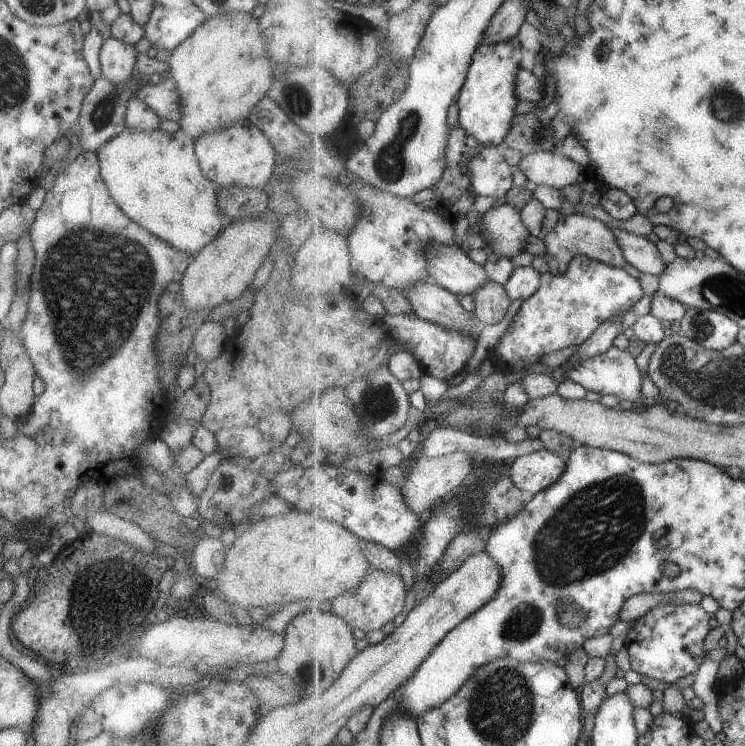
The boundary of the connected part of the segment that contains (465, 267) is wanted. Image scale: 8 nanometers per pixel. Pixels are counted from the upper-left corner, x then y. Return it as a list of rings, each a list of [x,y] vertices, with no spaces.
[[[432,242],[426,250],[428,258],[428,270],[430,270],[431,280],[444,286],[447,290],[457,294],[474,295],[478,288],[492,281],[490,274],[485,266],[477,264],[468,256],[461,246],[452,246],[452,244],[438,244]]]

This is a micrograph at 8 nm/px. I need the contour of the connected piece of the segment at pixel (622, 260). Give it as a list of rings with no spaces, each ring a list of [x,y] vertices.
[[[564,213],[560,224],[552,232],[548,232],[548,236],[543,240],[546,244],[545,257],[548,258],[547,264],[550,264],[551,272],[554,275],[568,271],[572,260],[581,255],[587,255],[598,262],[614,266],[614,268],[625,268],[626,264],[629,263],[624,253],[624,246],[620,244],[620,238],[616,236],[616,230],[613,230],[600,220],[582,214]]]

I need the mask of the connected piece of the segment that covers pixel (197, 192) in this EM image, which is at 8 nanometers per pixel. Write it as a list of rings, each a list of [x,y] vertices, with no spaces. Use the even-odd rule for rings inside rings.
[[[126,129],[95,153],[101,176],[116,205],[150,234],[192,258],[212,242],[222,228],[217,188],[200,169],[192,138],[184,132],[138,132]]]

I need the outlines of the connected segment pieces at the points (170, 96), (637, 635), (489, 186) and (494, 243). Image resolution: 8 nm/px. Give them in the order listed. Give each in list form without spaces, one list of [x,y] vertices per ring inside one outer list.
[[[169,76],[156,86],[149,83],[138,88],[135,97],[142,100],[161,121],[178,121],[182,118],[180,96],[174,80]]]
[[[662,604],[654,610],[650,610],[646,616],[642,616],[637,621],[635,627],[626,637],[626,647],[631,656],[633,670],[656,680],[663,680],[665,683],[676,683],[680,678],[697,674],[706,658],[706,638],[712,632],[710,620],[713,618],[713,615],[706,612],[700,605]]]
[[[481,146],[480,154],[470,162],[472,185],[480,196],[494,200],[508,195],[514,185],[515,168],[504,156],[504,146]]]
[[[508,203],[490,209],[481,217],[477,226],[480,226],[482,234],[490,238],[487,249],[510,259],[520,256],[524,252],[524,244],[533,236],[524,224],[522,212]]]

